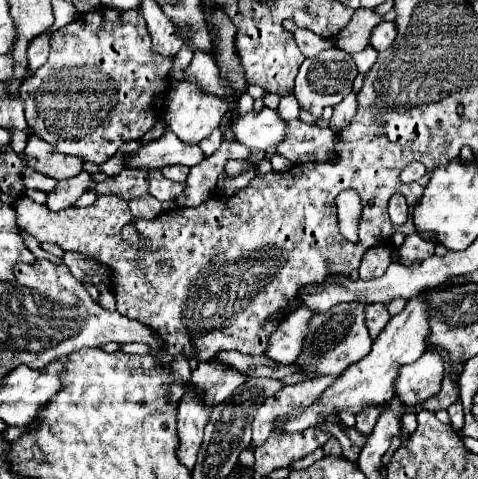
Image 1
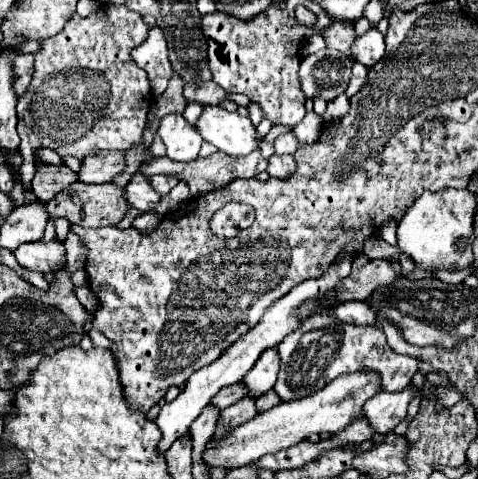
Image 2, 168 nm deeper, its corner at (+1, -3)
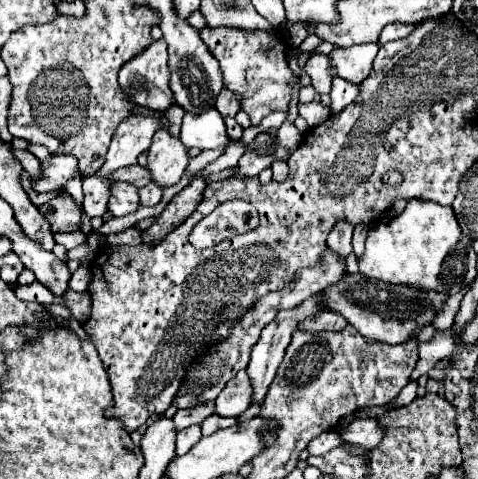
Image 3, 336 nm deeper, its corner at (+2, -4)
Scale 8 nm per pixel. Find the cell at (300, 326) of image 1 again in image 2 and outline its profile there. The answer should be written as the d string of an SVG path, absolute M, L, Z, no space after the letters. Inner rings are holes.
M271 347L257 359L253 369L249 369L247 377L243 377L243 381L239 383L247 387L249 399L257 399L265 395L269 389L273 389L277 371L279 371L279 357L277 357L275 347Z

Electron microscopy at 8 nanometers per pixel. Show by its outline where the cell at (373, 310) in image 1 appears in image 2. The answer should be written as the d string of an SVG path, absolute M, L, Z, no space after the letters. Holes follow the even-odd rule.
M357 301L339 303L335 305L335 309L329 311L329 315L353 325L375 325L375 313L369 309L367 303L357 303Z

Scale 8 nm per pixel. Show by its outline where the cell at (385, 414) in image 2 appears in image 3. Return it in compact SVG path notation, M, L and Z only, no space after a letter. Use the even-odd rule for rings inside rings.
M356 418L352 424L342 428L340 434L344 442L350 442L360 450L370 450L382 442L382 438L386 436L386 430L380 426L378 418Z

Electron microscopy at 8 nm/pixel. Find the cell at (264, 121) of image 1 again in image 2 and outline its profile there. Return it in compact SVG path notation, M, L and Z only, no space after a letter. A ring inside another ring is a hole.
M205 105L195 129L203 141L215 145L219 151L229 155L247 155L257 149L255 127L249 117L229 113L217 105Z

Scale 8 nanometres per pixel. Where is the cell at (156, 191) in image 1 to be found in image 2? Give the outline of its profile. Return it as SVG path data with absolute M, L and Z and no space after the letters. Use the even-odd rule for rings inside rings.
M135 173L133 179L127 183L125 187L125 199L129 203L129 207L139 209L139 211L151 211L157 203L159 203L159 195L153 191L153 187L149 185L149 179Z

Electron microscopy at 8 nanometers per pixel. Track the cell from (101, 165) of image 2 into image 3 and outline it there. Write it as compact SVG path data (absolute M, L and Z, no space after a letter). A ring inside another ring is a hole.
M70 154L52 156L50 160L42 160L42 164L44 164L44 180L32 186L36 192L62 190L66 182L74 178L74 174L80 174L78 160Z

